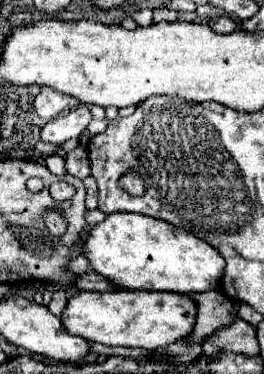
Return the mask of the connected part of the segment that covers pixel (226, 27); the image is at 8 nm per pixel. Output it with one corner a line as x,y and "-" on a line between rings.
219,17
219,19
211,19
211,21
209,21
209,27
211,27
215,33
231,33
231,31
235,31
239,25
237,25
231,17

